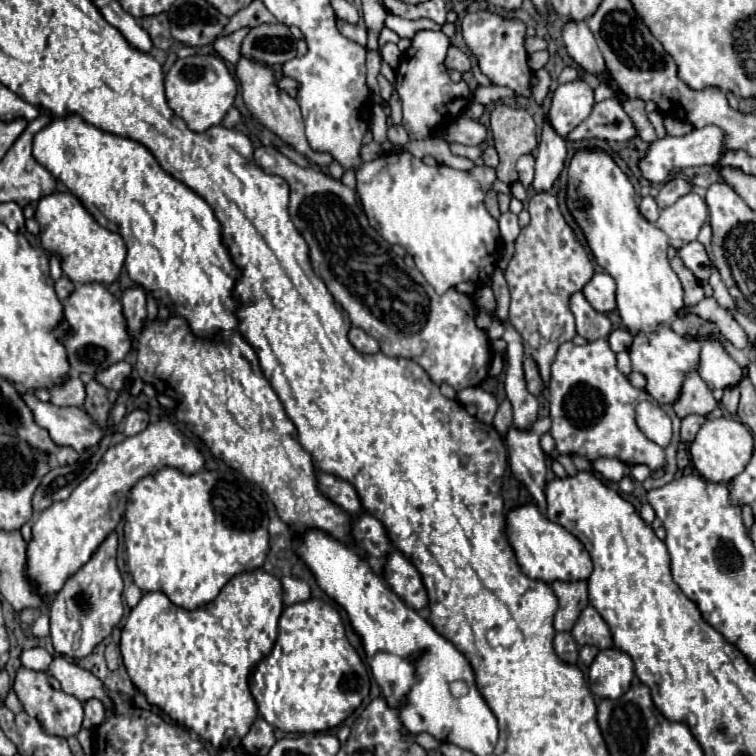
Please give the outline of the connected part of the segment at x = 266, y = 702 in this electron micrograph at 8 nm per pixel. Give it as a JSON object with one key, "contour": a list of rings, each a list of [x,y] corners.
{"contour":[[[308,599],[284,607],[274,649],[256,665],[250,691],[270,725],[284,733],[318,733],[352,715],[370,691],[370,675],[346,639],[338,611],[322,599]]]}

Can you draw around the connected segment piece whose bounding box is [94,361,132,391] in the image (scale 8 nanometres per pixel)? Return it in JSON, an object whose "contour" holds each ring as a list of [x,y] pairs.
{"contour":[[[120,361],[120,363],[114,363],[106,369],[102,369],[100,373],[96,373],[96,381],[106,387],[106,389],[122,389],[122,383],[124,383],[124,375],[130,375],[132,373],[132,365],[126,363],[126,361]]]}

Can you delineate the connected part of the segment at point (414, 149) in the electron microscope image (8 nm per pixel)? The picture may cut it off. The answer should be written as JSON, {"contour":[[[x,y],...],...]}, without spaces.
{"contour":[[[428,137],[428,139],[422,139],[422,141],[410,141],[404,145],[404,149],[408,153],[412,153],[414,157],[424,157],[424,155],[430,155],[436,159],[436,163],[440,165],[448,165],[448,167],[454,167],[454,169],[464,169],[468,171],[470,167],[474,167],[474,163],[466,157],[456,157],[450,153],[448,149],[448,143],[444,139],[434,139],[434,137]]]}

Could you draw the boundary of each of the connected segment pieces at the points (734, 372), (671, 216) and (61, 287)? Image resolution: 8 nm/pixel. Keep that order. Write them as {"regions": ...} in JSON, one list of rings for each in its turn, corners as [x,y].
{"regions":[[[[700,337],[700,377],[710,389],[726,389],[738,385],[742,379],[742,367],[726,353],[726,347],[716,337]]],[[[690,191],[688,195],[680,197],[674,205],[666,207],[660,213],[656,227],[670,237],[670,245],[674,249],[680,249],[686,243],[696,241],[706,219],[708,219],[706,201],[694,191]]],[[[64,275],[54,283],[54,289],[56,289],[56,295],[58,295],[58,299],[60,301],[64,301],[70,293],[72,293],[72,289],[74,289],[74,283],[70,281],[70,279],[66,279]]]]}

